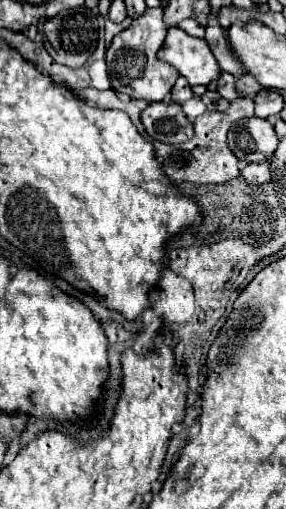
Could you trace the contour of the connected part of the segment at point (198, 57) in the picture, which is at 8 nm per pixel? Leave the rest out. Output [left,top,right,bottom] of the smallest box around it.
[158,28,222,86]

